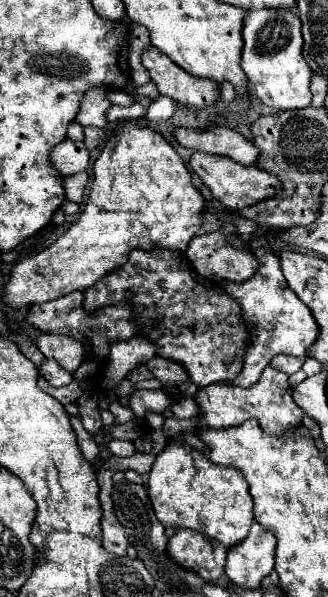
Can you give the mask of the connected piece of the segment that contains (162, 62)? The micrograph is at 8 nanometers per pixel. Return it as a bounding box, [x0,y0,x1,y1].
[141,46,219,108]

